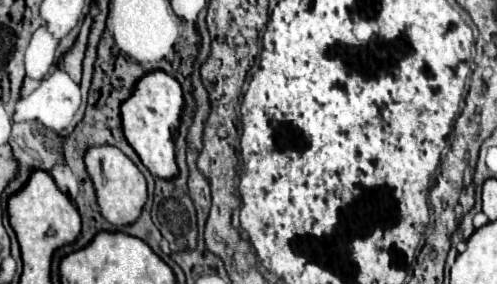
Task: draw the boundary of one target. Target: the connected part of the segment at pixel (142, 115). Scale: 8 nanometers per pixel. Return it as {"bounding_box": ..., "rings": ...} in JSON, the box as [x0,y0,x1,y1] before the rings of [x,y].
{"bounding_box":[122,70,184,180],"rings":[[[156,70],[138,80],[132,96],[122,104],[122,126],[130,146],[140,156],[142,164],[152,172],[154,178],[172,180],[178,176],[178,164],[174,156],[172,132],[180,128],[180,116],[184,112],[182,86],[170,74]]]}

